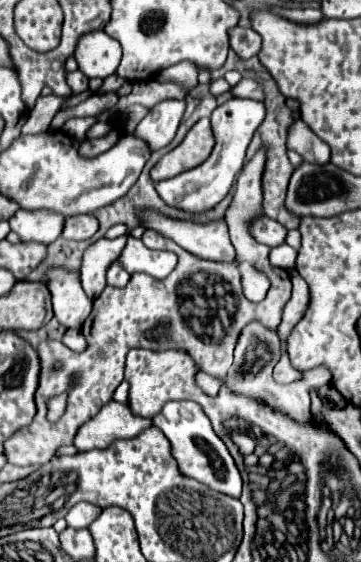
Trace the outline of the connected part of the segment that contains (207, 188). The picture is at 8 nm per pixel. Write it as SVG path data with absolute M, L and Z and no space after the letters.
M232 98L232 100L226 100L224 104L220 104L210 116L212 130L216 136L216 146L214 146L210 158L206 162L202 162L200 166L188 170L188 172L182 172L174 178L158 182L156 190L158 190L160 198L168 206L176 206L176 208L190 212L190 214L202 214L206 210L212 210L218 202L222 202L228 196L228 192L232 190L236 176L244 166L246 148L252 140L254 130L264 120L264 114L266 114L264 104L256 102L256 100Z

